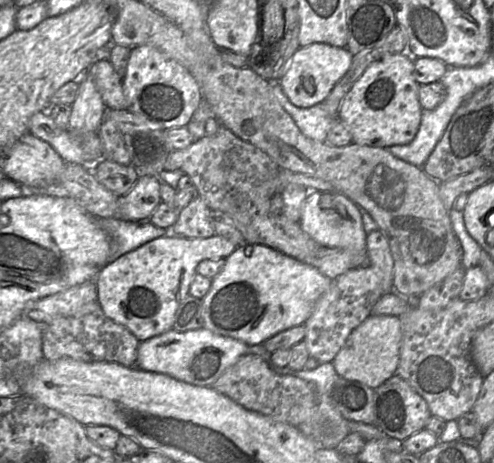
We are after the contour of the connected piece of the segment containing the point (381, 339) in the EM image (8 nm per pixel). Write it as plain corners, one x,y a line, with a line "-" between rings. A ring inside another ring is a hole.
371,315
349,335
332,361
337,374
359,381
373,389
396,375
400,360
402,331
400,318
391,315

